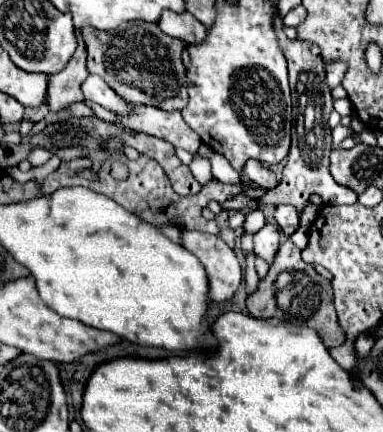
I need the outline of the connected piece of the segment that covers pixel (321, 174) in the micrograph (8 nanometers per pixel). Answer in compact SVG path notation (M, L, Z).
M275 18L275 30L279 36L279 46L289 62L289 86L293 94L293 110L295 110L295 126L291 130L291 150L287 156L287 164L283 168L281 182L267 190L261 198L251 198L247 194L239 194L235 198L229 198L221 206L227 210L241 210L247 206L267 206L267 204L293 204L301 212L305 202L311 194L319 194L325 204L355 204L357 194L335 182L335 178L329 172L329 154L331 154L331 128L329 128L329 114L333 110L333 98L331 90L325 84L325 64L321 58L321 50L315 44L301 42L301 40L289 40L283 30L281 18Z

